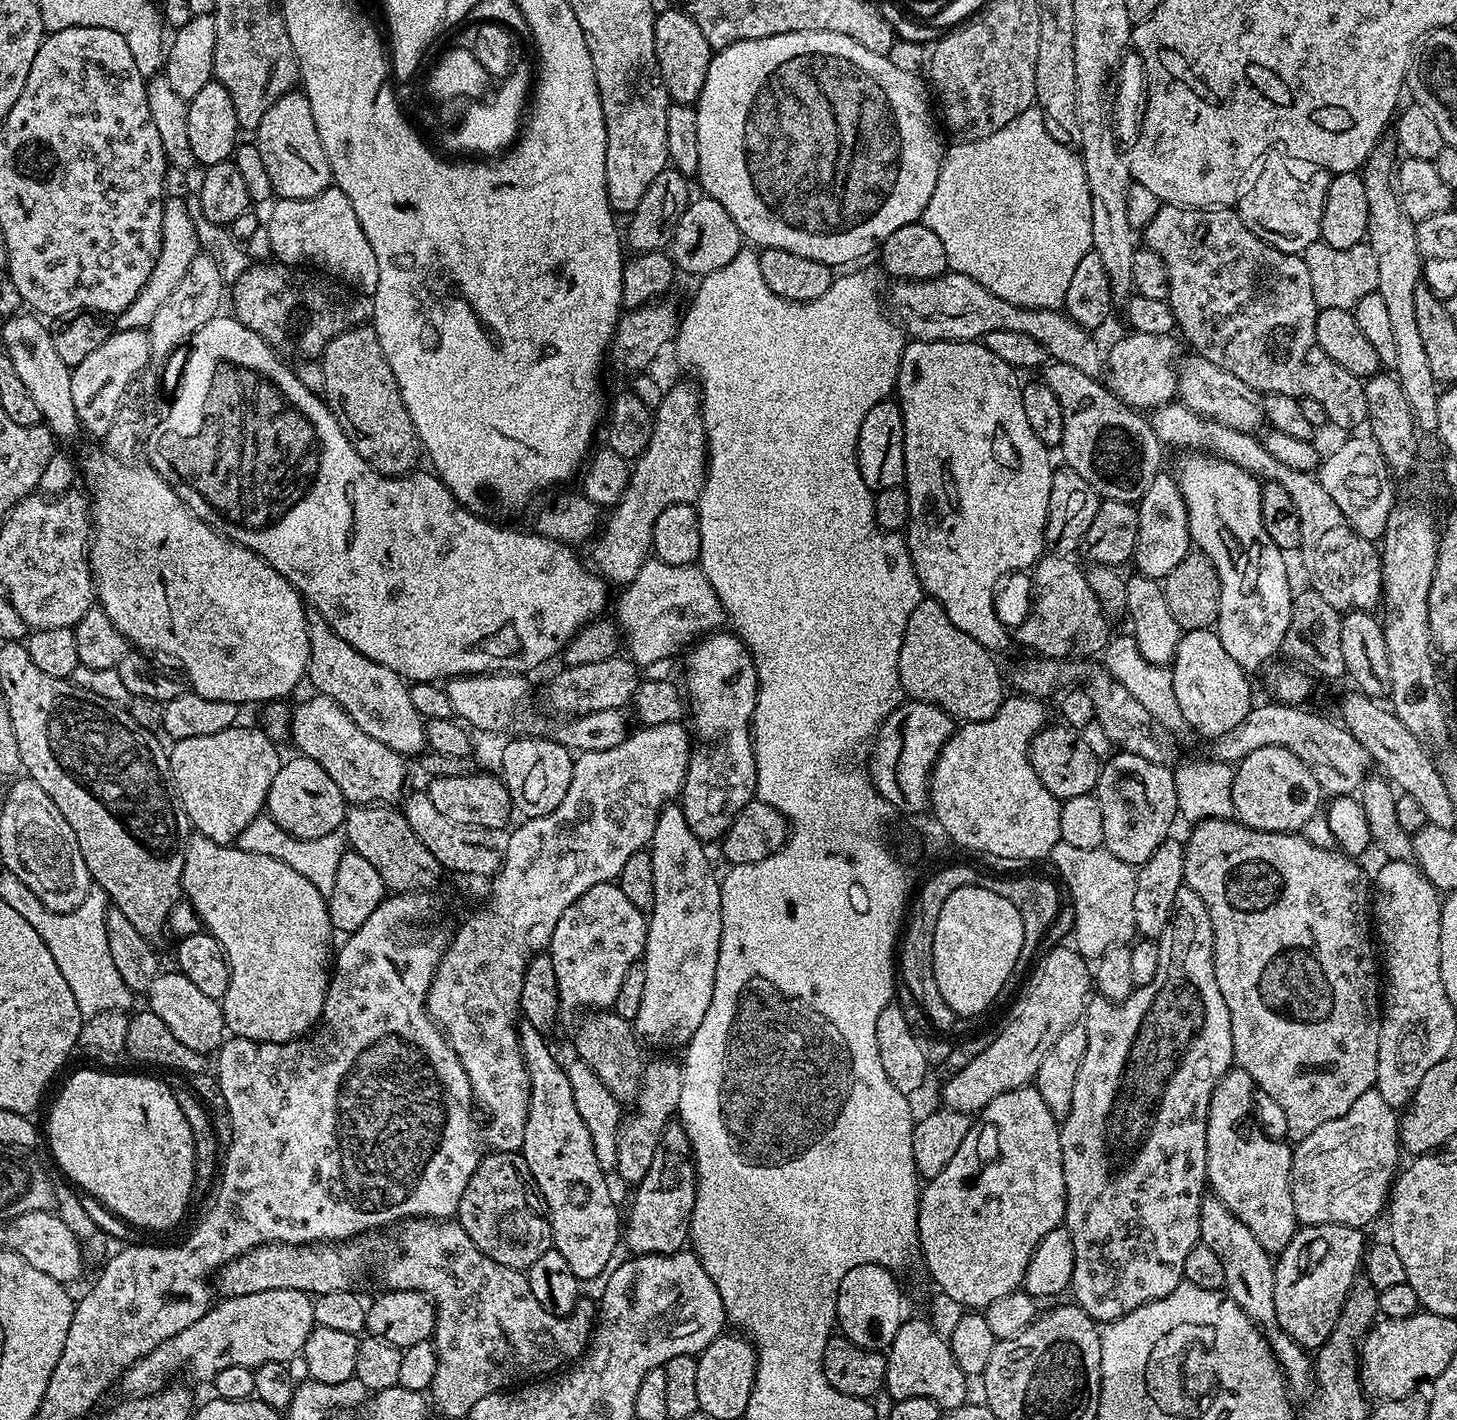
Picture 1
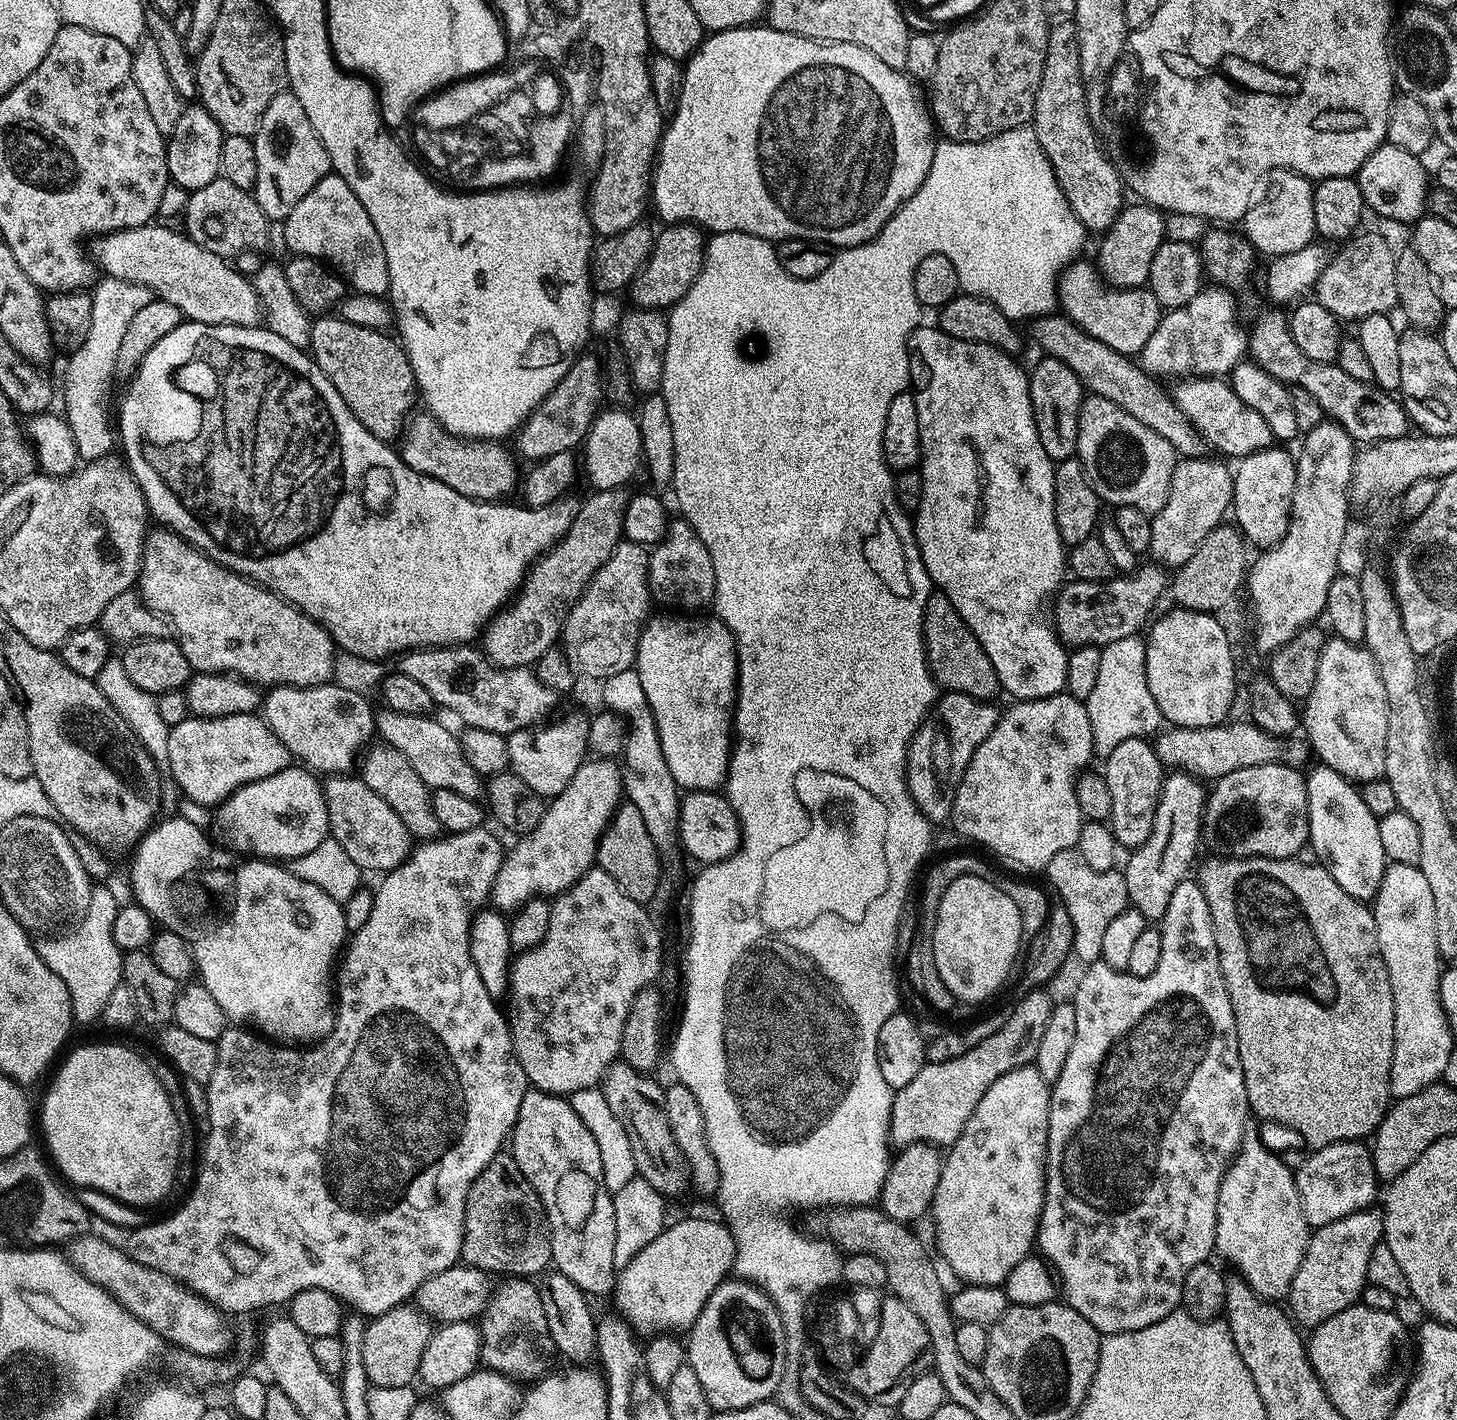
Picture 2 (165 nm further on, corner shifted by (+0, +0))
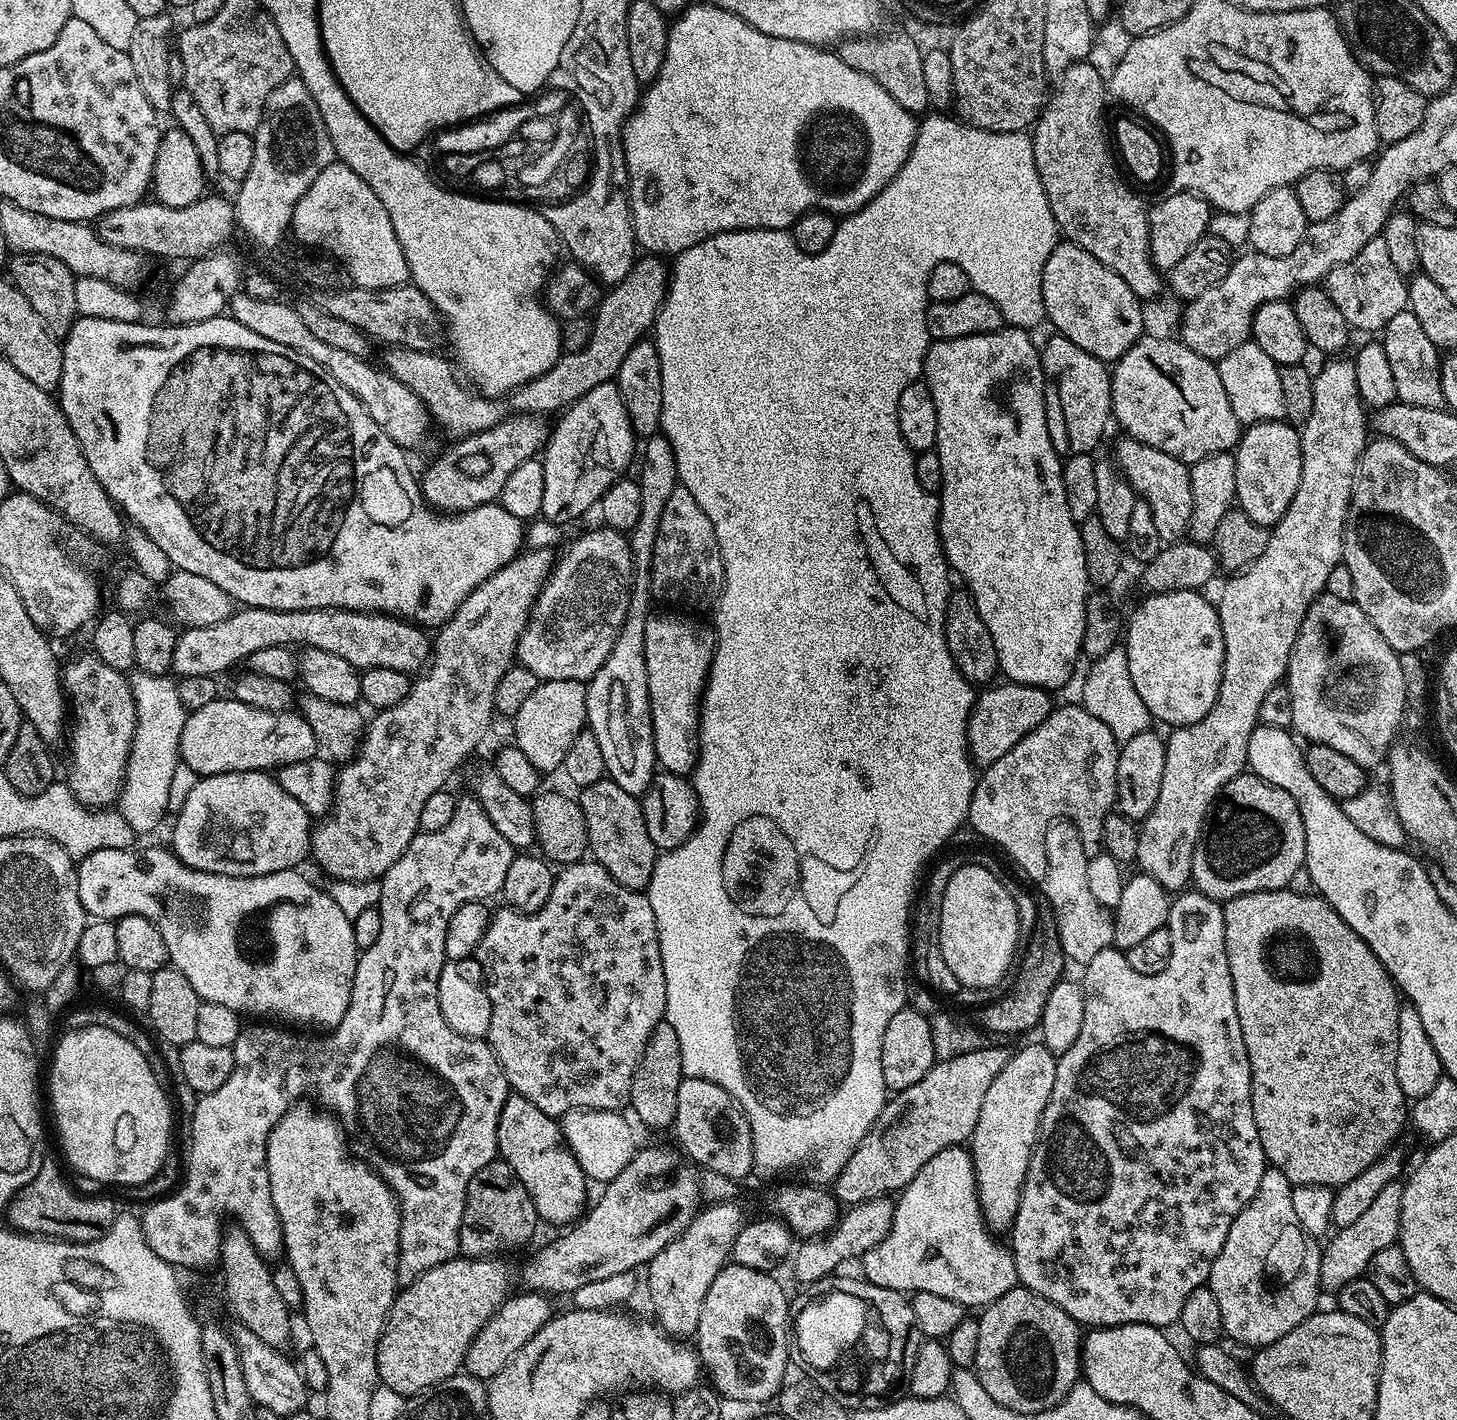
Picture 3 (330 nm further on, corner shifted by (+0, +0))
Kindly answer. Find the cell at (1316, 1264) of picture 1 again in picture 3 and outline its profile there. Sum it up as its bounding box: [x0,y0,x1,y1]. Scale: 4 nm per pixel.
[1320,1183,1403,1290]

